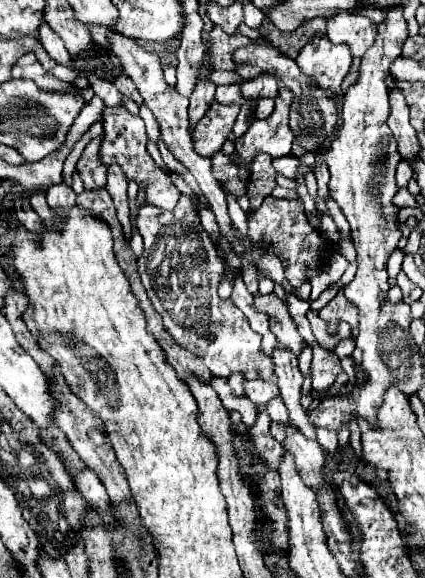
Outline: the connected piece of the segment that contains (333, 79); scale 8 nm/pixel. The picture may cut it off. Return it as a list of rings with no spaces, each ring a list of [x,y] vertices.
[[[314,37],[300,51],[296,63],[318,83],[318,87],[330,89],[336,97],[344,97],[342,81],[352,65],[348,45],[332,45],[328,37]]]

